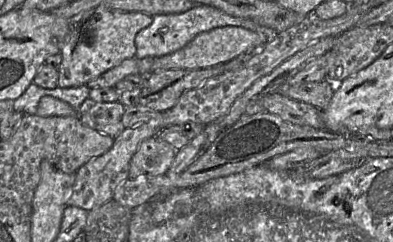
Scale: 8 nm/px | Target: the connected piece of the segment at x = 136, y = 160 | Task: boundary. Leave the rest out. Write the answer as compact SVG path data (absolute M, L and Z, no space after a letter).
M157 136L145 139L130 161L129 178L155 177L168 172L178 149Z

